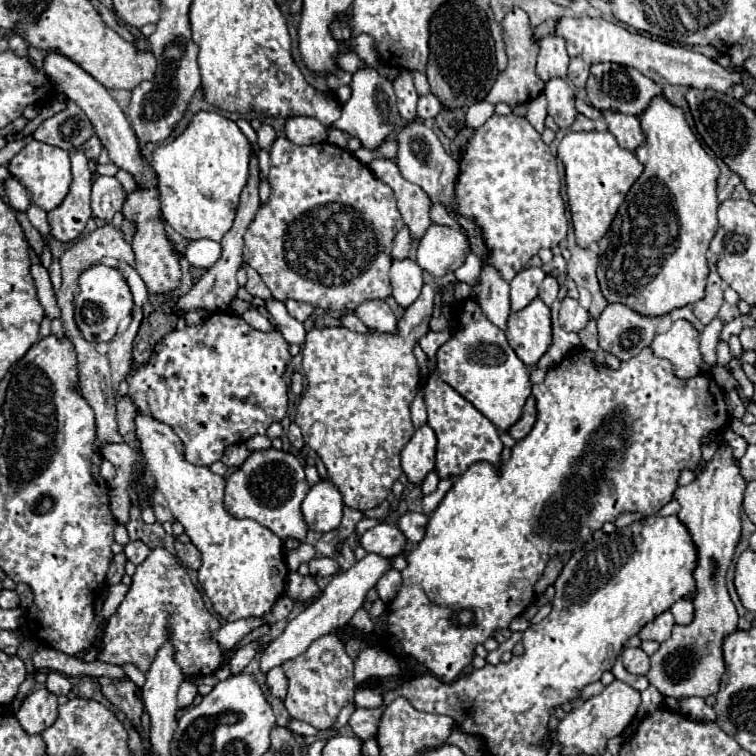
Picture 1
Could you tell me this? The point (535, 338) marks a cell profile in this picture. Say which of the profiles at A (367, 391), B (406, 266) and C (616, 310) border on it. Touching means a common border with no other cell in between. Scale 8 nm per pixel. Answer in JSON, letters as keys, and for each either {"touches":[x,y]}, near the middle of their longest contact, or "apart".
{"A":"apart","B":"apart","C":"apart"}

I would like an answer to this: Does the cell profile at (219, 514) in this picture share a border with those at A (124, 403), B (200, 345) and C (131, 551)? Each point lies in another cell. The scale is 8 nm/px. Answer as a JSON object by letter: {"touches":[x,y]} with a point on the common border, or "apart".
{"A":{"touches":[134,422]},"B":{"touches":[176,435]},"C":"apart"}

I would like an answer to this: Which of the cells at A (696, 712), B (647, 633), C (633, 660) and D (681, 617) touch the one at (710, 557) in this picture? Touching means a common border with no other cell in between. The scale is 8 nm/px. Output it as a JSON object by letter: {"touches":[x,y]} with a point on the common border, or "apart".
{"A":{"touches":[692,696]},"B":{"touches":[670,634]},"C":{"touches":[649,666]},"D":{"touches":[693,614]}}

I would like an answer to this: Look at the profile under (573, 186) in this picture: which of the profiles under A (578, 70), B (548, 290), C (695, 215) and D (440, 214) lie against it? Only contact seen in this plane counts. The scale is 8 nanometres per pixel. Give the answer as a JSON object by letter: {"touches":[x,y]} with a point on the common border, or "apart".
{"A":"apart","B":"apart","C":{"touches":[625,195]},"D":"apart"}

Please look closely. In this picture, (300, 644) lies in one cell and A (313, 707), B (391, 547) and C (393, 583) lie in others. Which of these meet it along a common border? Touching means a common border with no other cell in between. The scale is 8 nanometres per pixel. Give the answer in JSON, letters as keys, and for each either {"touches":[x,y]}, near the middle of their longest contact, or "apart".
{"A":{"touches":[307,647]},"B":{"touches":[380,555]},"C":{"touches":[383,575]}}

